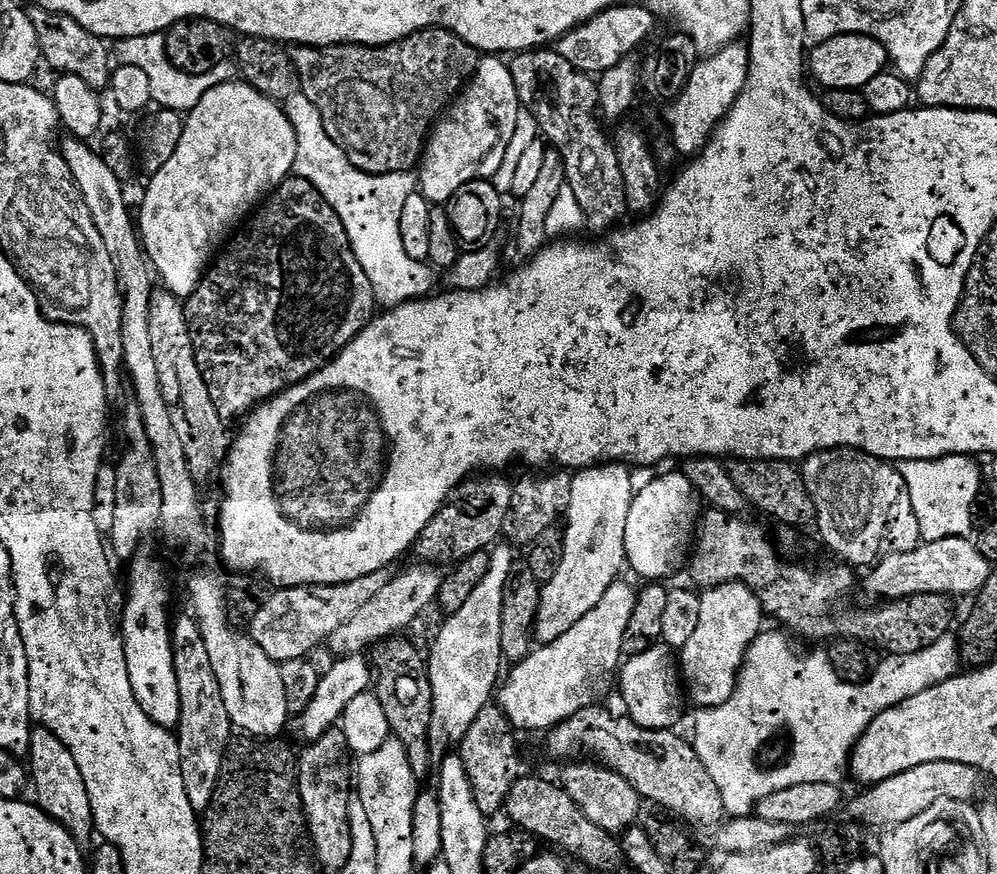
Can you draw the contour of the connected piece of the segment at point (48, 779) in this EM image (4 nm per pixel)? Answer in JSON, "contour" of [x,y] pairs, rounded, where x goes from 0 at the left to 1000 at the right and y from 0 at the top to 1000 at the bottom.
{"contour":[[[39,831],[33,832],[26,882],[30,889],[30,906],[36,910],[36,923],[42,926],[50,937],[58,939],[75,959],[77,966],[87,967],[87,961],[94,957],[92,923],[86,897],[82,895],[82,883],[78,881],[78,872],[74,872],[74,863],[62,854],[53,838]]]}

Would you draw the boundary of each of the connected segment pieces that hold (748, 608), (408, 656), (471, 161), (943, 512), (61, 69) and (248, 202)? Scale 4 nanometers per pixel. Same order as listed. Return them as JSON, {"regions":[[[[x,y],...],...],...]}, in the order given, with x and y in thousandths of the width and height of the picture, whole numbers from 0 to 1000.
{"regions":[[[[741,666],[711,673],[703,676],[701,683],[704,699],[700,701],[700,717],[692,729],[692,735],[688,735],[688,739],[681,743],[680,768],[684,775],[685,786],[688,788],[689,800],[693,804],[695,801],[699,811],[704,811],[724,808],[724,803],[728,803],[728,799],[732,799],[732,794],[736,792],[738,776],[742,771],[743,761],[746,760],[746,749],[767,717],[768,701],[762,691],[762,685],[747,668]]],[[[390,730],[382,732],[372,743],[371,760],[375,765],[375,791],[379,803],[383,805],[383,814],[387,817],[389,836],[405,855],[407,867],[411,870],[411,881],[415,881],[418,890],[425,890],[429,878],[433,874],[433,791],[431,789],[431,776],[429,762],[424,745],[420,746],[415,738],[405,730]]],[[[485,62],[478,68],[477,81],[473,84],[457,113],[449,120],[447,127],[437,138],[427,161],[423,186],[419,192],[419,215],[429,228],[430,235],[448,235],[450,227],[460,215],[467,213],[467,208],[496,203],[496,197],[501,198],[506,191],[506,177],[510,170],[510,164],[514,161],[518,136],[524,127],[524,110],[516,98],[511,74],[507,70],[505,73],[502,69],[505,68],[497,62]]],[[[947,522],[944,526],[904,526],[901,534],[911,557],[913,574],[921,593],[928,619],[948,618],[949,616],[974,614],[975,580],[979,577],[979,566],[983,563],[983,535],[975,522]]],[[[39,7],[33,9],[28,14],[28,19],[36,35],[43,72],[48,72],[53,78],[53,84],[82,89],[82,94],[86,94],[92,102],[107,102],[110,90],[109,51],[69,18],[61,18],[59,14],[50,14]]],[[[218,94],[191,125],[178,170],[169,185],[151,198],[140,247],[138,243],[138,269],[147,296],[155,315],[164,319],[163,328],[178,341],[193,338],[211,299],[230,273],[233,256],[240,257],[283,207],[290,205],[297,188],[297,154],[284,122],[249,96],[236,95]]]]}

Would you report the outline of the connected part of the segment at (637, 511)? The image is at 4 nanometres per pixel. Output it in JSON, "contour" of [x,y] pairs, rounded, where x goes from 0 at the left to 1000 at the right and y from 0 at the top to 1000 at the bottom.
{"contour":[[[685,539],[670,540],[654,549],[634,569],[632,588],[628,593],[626,634],[629,649],[635,650],[650,666],[666,666],[669,659],[687,649],[696,622],[700,592],[704,577],[696,556],[686,546]]]}

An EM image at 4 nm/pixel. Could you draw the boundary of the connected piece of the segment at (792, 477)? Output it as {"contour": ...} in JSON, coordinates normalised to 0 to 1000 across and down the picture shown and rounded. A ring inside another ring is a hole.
{"contour":[[[735,525],[728,537],[736,556],[740,556],[740,561],[744,563],[751,578],[786,600],[782,602],[813,601],[817,596],[816,574],[806,555],[803,537],[797,530],[789,526]]]}

